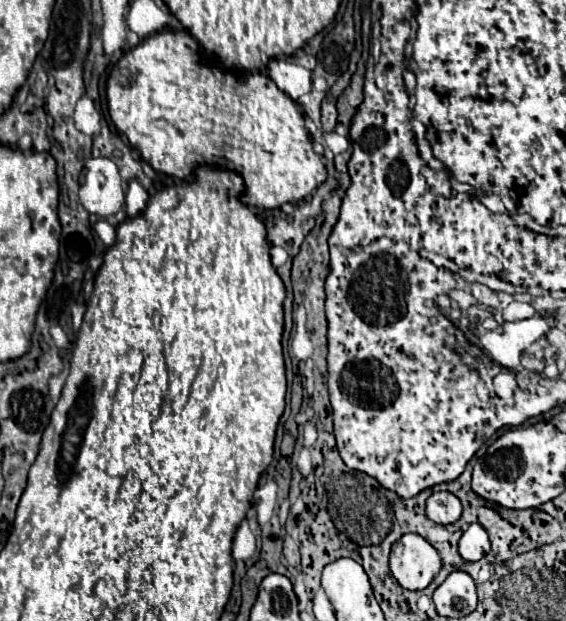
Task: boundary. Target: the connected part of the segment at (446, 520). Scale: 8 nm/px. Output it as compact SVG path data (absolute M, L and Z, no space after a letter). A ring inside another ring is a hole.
M437 491L437 493L433 493L433 495L427 499L425 511L427 511L427 517L429 517L433 523L449 525L449 523L457 521L457 517L461 517L463 507L461 507L459 499L457 499L453 493Z

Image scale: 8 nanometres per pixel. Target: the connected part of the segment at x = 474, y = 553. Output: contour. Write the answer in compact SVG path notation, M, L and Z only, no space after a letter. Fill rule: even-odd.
M471 523L459 539L459 555L465 561L479 561L489 551L491 545L489 545L487 531L479 523Z

